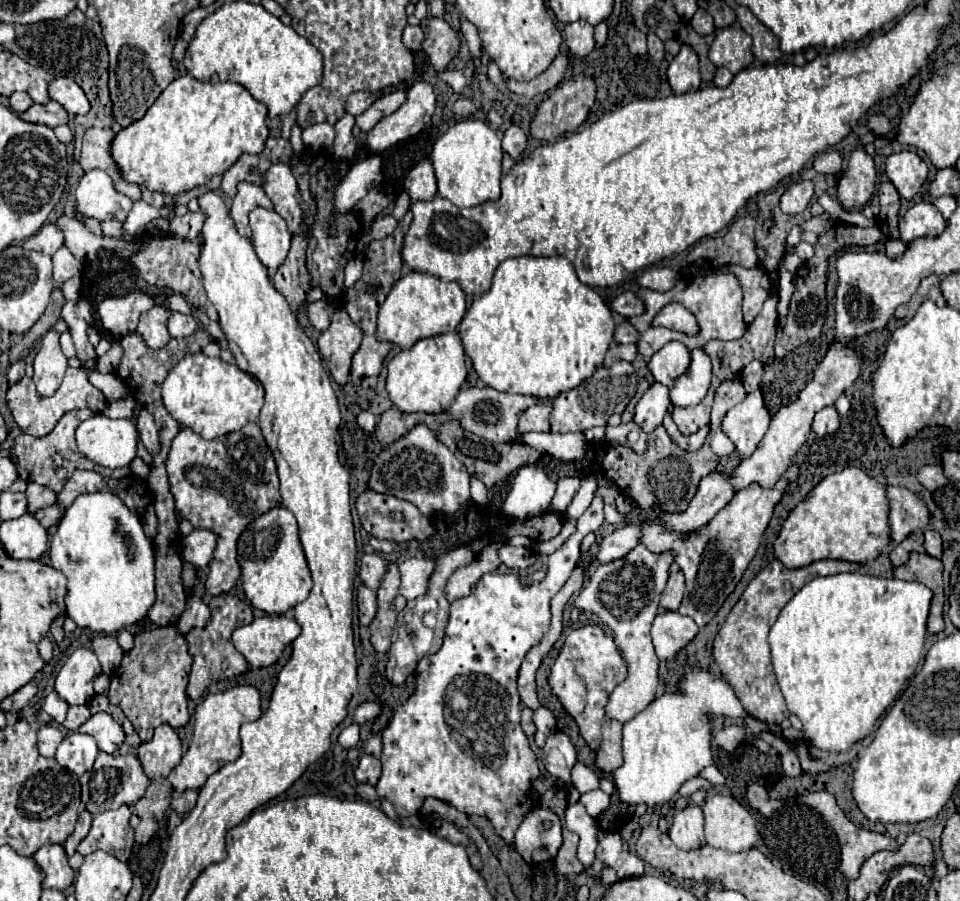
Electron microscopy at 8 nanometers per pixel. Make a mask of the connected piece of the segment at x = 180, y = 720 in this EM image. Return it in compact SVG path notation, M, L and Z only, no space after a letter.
M174 625L144 631L136 635L134 649L124 655L122 665L110 675L108 701L124 711L142 741L150 741L152 731L162 723L168 723L174 729L188 723L186 685L190 667L192 657L188 653L186 637Z

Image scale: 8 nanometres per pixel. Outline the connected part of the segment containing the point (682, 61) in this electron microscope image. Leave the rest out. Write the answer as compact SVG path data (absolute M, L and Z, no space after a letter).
M682 45L680 53L670 61L668 83L674 93L686 93L700 89L698 55L690 45Z

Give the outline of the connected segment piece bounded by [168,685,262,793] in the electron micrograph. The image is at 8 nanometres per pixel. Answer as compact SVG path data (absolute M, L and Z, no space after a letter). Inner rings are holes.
M238 685L224 693L206 695L200 705L196 707L196 721L194 721L194 737L184 753L182 761L172 769L168 775L174 791L182 793L186 789L200 789L206 779L216 773L222 765L236 761L240 757L240 735L238 729L246 721L260 719L260 693L250 685Z

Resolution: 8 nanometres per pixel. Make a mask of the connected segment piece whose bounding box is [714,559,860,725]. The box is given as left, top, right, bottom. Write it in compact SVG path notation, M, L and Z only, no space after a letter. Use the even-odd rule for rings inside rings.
M774 559L748 583L746 591L732 607L714 639L714 661L722 679L734 689L738 701L744 705L750 717L768 725L780 725L790 715L772 671L768 645L768 629L772 627L772 621L776 621L780 609L792 599L792 593L798 593L806 585L806 577L808 581L812 581L822 575L836 575L858 569L860 563L836 559L822 559L802 569L786 569L778 559Z

